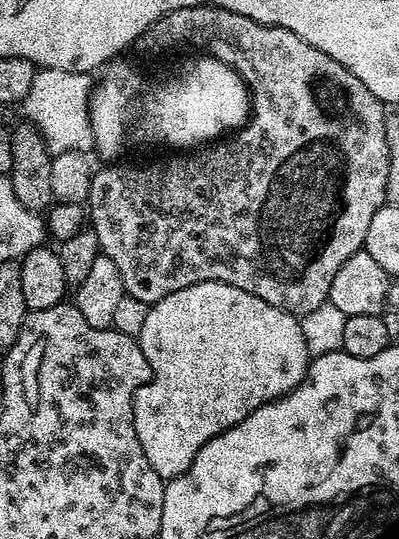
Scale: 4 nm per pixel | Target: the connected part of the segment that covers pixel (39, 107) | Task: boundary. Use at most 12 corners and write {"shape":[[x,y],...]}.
{"shape":[[41,67],[23,118],[49,152],[91,152],[91,74]]}

